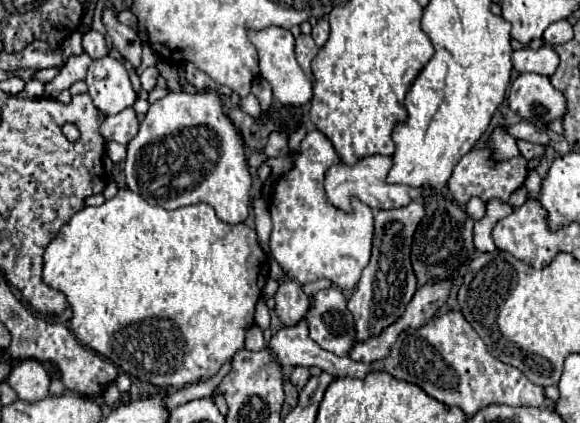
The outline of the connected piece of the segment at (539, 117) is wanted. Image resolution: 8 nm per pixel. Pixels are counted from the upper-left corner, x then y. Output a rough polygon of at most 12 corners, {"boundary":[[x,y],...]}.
{"boundary":[[522,73],[510,109],[534,125],[564,115],[564,97],[548,77]]}

